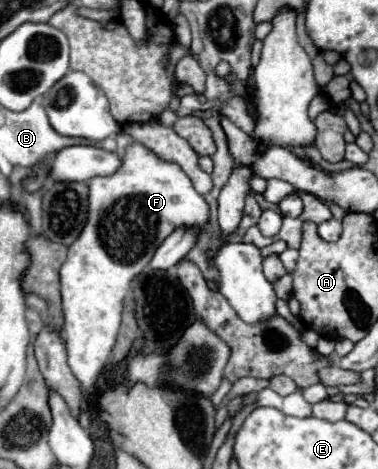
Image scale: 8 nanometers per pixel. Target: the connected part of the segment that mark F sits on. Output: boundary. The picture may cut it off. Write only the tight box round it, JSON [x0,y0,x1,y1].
[61,145,209,427]

